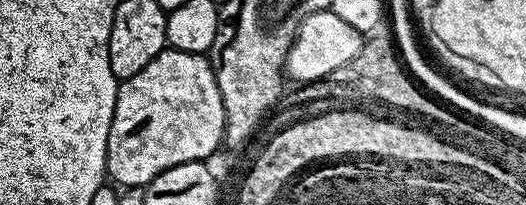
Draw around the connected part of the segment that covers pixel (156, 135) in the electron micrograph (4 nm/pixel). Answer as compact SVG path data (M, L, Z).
M166 47L157 57L150 59L150 63L146 63L146 67L142 67L142 71L138 71L138 75L129 77L127 81L119 82L116 90L116 106L114 107L114 115L112 116L112 126L110 127L110 135L108 136L108 167L106 173L117 186L145 187L156 176L162 175L168 168L178 167L179 164L186 164L191 161L207 162L209 160L208 156L219 145L222 145L223 141L224 104L222 103L222 95L218 91L216 80L212 74L212 66L209 58L198 53L187 53L186 51L178 51L177 49Z

